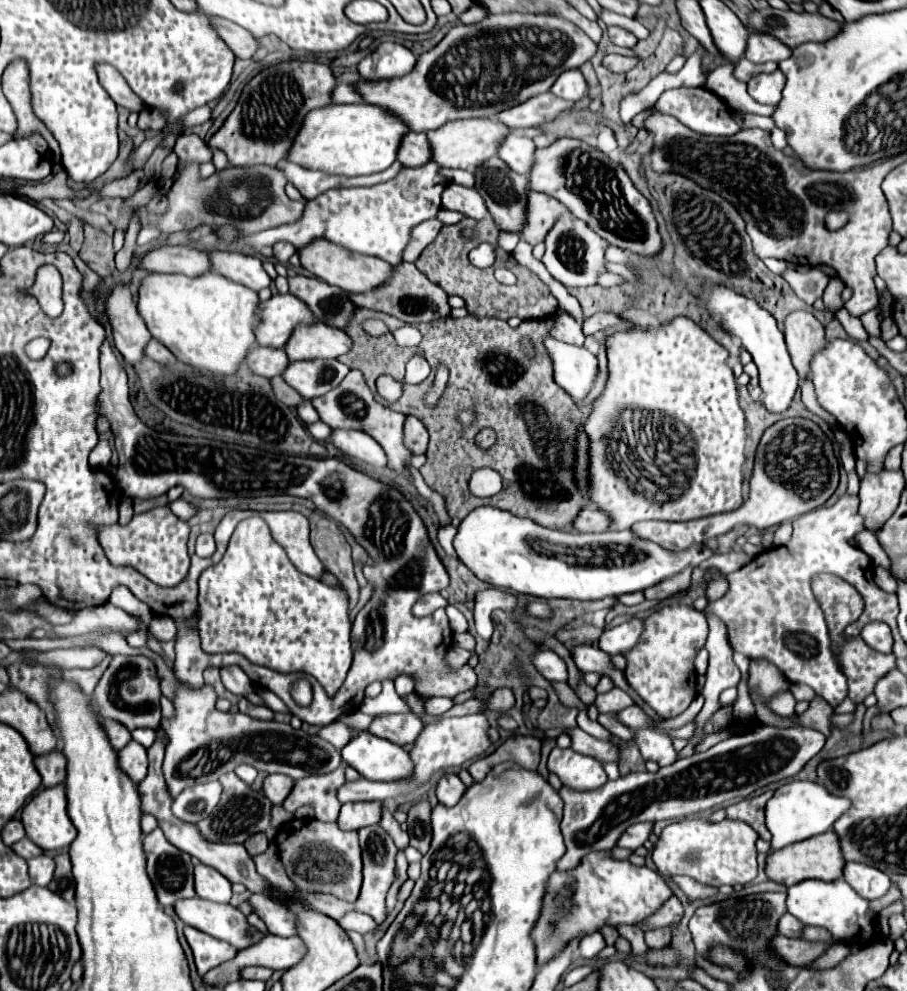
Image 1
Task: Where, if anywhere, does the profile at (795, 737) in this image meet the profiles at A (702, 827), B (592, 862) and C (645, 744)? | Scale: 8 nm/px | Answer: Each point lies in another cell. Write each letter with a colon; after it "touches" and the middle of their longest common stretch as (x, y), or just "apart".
A: touches (692, 815)
B: touches (581, 859)
C: touches (670, 764)

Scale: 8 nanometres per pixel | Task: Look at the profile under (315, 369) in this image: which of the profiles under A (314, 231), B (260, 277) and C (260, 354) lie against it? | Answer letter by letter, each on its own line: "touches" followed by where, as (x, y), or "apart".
A: apart
B: apart
C: touches (286, 368)

